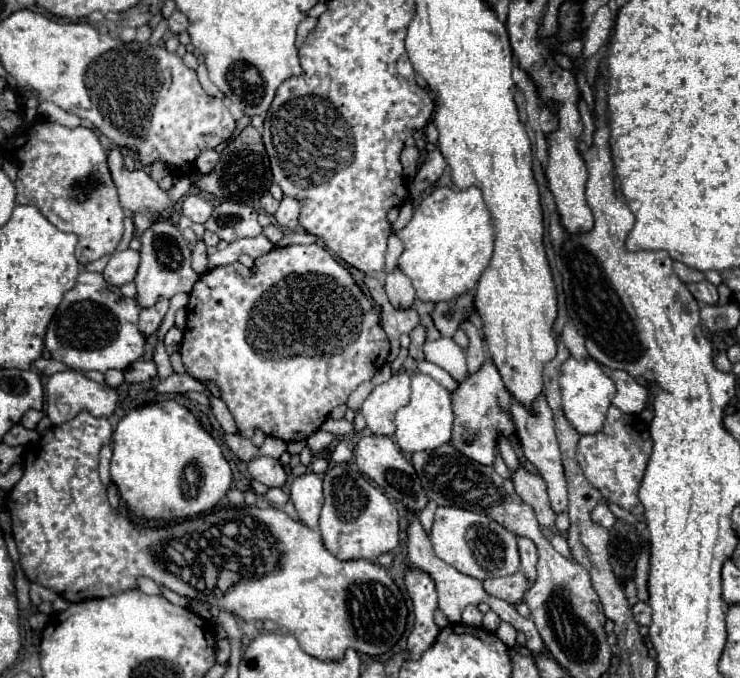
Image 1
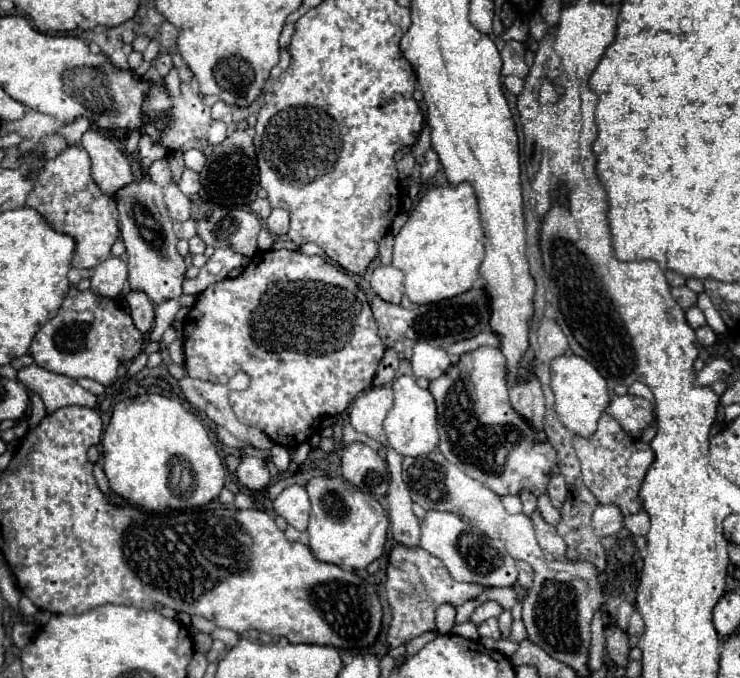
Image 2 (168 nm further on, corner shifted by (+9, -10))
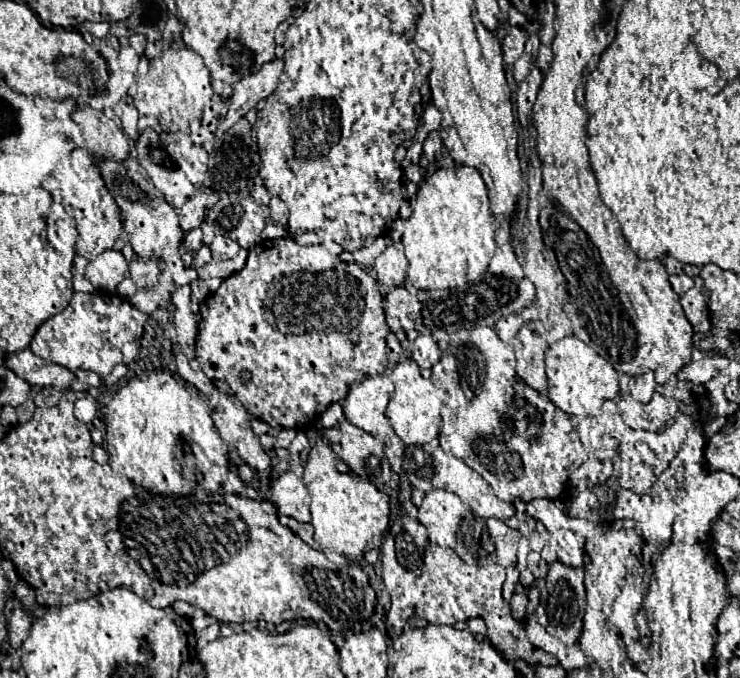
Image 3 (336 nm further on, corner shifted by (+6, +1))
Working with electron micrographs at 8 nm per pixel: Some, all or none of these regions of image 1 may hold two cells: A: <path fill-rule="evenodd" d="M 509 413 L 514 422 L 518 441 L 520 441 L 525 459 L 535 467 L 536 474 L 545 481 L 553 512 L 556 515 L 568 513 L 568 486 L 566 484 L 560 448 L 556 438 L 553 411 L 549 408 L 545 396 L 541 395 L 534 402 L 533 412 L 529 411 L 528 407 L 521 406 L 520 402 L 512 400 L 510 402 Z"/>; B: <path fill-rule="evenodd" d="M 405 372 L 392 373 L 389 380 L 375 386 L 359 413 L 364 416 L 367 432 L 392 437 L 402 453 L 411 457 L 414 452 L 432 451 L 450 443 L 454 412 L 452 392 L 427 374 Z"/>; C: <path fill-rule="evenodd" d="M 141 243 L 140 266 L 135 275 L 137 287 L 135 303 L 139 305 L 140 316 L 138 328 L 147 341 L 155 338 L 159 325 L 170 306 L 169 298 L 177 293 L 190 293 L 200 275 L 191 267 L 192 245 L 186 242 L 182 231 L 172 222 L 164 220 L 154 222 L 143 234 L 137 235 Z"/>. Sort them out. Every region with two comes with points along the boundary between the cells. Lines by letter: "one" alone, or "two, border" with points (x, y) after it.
A: one
B: two, border (411, 374), (409, 384), (410, 398), (394, 415), (395, 431), (393, 437)
C: two, border (168, 298), (164, 297), (152, 305), (140, 309)

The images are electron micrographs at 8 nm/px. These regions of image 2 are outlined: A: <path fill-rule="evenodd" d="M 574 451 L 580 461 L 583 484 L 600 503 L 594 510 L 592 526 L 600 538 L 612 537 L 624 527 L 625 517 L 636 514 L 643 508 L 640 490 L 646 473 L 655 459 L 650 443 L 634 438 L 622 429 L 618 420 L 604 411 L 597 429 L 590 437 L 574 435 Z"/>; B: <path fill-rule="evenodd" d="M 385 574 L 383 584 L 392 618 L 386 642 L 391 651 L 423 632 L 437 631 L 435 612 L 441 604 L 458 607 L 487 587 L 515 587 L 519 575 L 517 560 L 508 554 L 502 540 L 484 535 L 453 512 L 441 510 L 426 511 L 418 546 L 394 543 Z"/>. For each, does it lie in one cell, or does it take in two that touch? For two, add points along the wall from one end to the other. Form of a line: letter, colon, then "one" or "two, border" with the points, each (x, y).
A: two, border (600, 504), (614, 503), (624, 517)
B: two, border (419, 545), (435, 555), (454, 579), (482, 583), (486, 587)

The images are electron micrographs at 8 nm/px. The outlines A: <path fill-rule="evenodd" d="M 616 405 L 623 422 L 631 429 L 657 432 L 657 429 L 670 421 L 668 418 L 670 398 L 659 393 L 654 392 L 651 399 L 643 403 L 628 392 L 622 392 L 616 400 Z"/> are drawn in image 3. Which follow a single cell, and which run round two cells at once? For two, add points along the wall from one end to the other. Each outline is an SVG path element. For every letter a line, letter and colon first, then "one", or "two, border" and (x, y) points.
A: one

